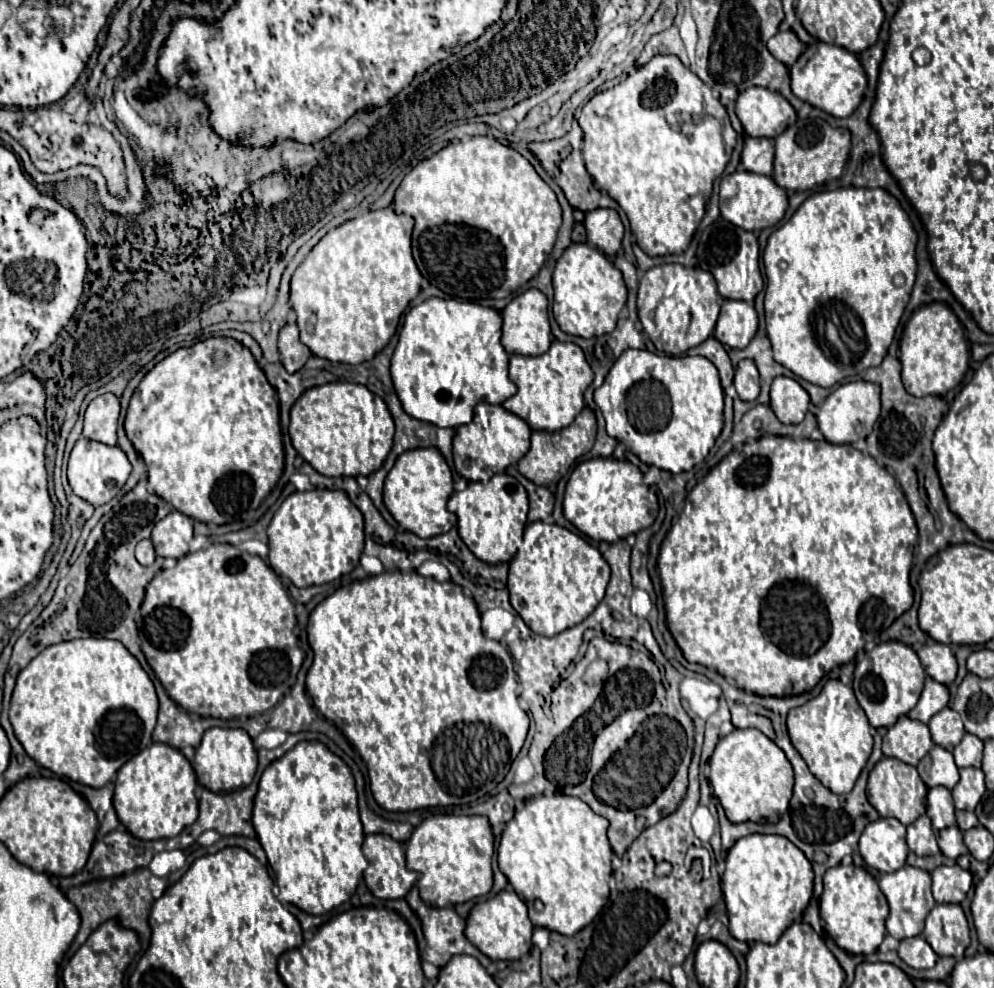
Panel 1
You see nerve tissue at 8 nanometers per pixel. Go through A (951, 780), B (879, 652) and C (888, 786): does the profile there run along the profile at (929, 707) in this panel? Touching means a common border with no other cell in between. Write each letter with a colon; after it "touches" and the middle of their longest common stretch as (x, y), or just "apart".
A: apart
B: touches (919, 697)
C: apart

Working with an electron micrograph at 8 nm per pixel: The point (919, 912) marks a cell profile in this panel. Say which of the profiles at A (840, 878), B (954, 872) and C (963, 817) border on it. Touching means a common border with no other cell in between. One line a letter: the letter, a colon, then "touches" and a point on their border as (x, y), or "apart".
A: touches (887, 905)
B: touches (931, 890)
C: apart

